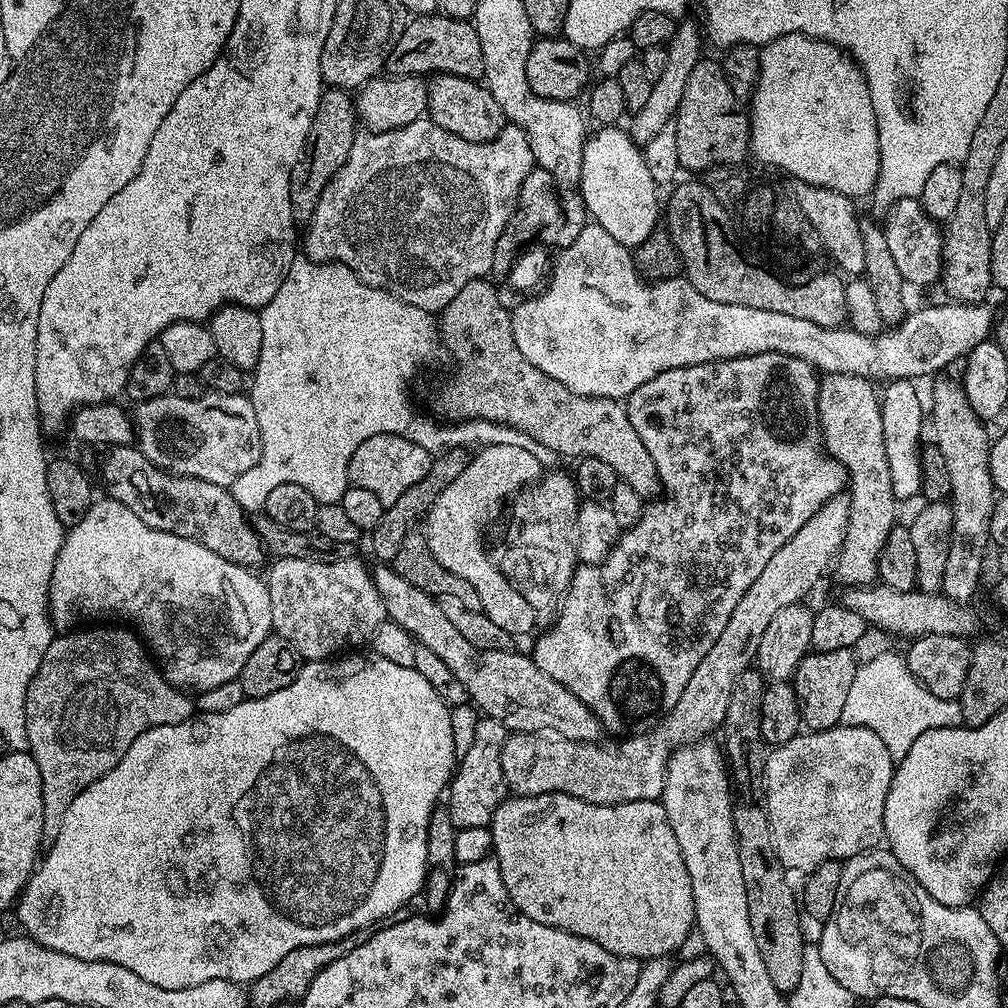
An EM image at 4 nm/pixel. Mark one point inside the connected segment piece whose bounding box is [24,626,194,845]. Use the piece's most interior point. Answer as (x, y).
(95, 691)

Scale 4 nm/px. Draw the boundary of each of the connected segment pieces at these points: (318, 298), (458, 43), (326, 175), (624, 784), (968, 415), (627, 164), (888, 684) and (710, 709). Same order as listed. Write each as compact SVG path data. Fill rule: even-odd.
M307 258L293 260L290 270L282 282L282 286L278 286L278 294L274 294L274 298L270 298L270 302L265 308L259 309L259 313L260 321L262 322L262 354L258 358L255 369L250 376L250 388L252 384L250 399L258 418L260 460L256 463L255 468L246 470L246 474L239 476L230 486L234 502L238 502L238 506L243 508L245 513L259 513L263 509L270 490L274 490L283 484L293 484L294 486L302 486L302 490L310 490L310 494L316 499L317 505L339 504L342 494L346 494L346 490L350 486L348 482L348 467L350 466L350 458L354 454L354 450L358 450L358 446L362 446L362 442L366 442L366 438L374 438L378 434L405 436L410 442L422 446L427 452L433 454L445 453L452 448L468 450L471 449L471 444L476 444L475 446L503 446L505 448L520 446L522 448L535 449L537 447L536 440L530 438L530 434L526 434L517 428L512 428L509 424L495 424L493 420L465 420L456 423L444 422L448 424L431 424L426 417L419 416L412 409L412 396L408 393L408 383L419 374L424 360L430 359L435 354L436 348L438 352L437 317L418 306L410 306L406 302L402 302L398 297L391 296L388 292L383 292L381 288L372 288L369 284L358 279L352 273L347 263L329 262L317 264L315 260Z
M443 14L416 16L405 23L398 42L392 44L386 65L387 75L427 77L449 72L467 80L479 81L484 74L482 42L478 42L475 23Z
M325 87L320 94L314 122L310 122L310 134L306 134L302 154L298 162L294 162L294 170L290 174L290 206L292 217L297 222L307 222L312 217L322 190L336 177L338 170L346 162L357 134L358 117L353 97L345 89Z
M513 732L502 746L502 774L505 789L512 796L537 796L561 792L582 798L591 804L625 804L639 800L660 800L664 794L666 760L656 748L644 752L640 760L631 760L620 752L607 752L596 742L571 740L548 732Z
M959 379L940 380L932 388L932 428L936 431L935 447L939 448L950 474L952 494L952 545L946 554L946 574L940 583L943 595L957 602L968 602L980 584L984 572L984 559L992 535L992 512L996 508L998 493L990 474L990 436L984 433L985 421L970 408L967 395Z
M605 125L596 131L585 139L578 192L589 217L620 245L634 250L658 228L658 190L650 178L643 151L625 129Z
M880 652L873 660L865 664L863 661L857 667L854 682L850 682L850 690L842 706L840 724L874 730L874 734L886 742L893 765L898 765L902 758L906 758L910 746L914 746L914 738L926 734L926 730L955 728L961 721L959 699L938 698L938 694L914 678L908 669L907 659L901 653L899 656L896 652Z
M843 495L834 497L772 555L770 562L762 566L762 574L754 578L754 586L742 594L742 602L734 606L734 614L730 614L730 622L722 634L710 646L705 656L700 657L698 670L690 674L690 682L686 682L686 690L682 690L682 698L674 706L667 717L668 740L672 746L679 746L699 740L705 734L719 729L726 718L726 706L730 706L730 690L734 690L734 682L738 674L753 667L758 654L758 642L762 642L762 634L766 634L766 626L770 626L770 618L782 606L801 603L804 595L820 580L824 571L833 567L844 545L850 506Z

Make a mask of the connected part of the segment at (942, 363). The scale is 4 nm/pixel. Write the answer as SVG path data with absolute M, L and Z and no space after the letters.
M947 302L948 304L932 304L929 308L920 308L917 312L909 311L895 326L881 331L874 336L861 336L853 332L848 326L840 327L840 344L844 344L844 356L832 356L828 364L836 364L836 368L860 368L860 376L871 378L873 381L889 382L898 379L917 378L916 376L932 376L943 370L947 364L956 359L967 357L979 343L987 341L994 332L994 312L988 308L980 308L979 303L962 304Z

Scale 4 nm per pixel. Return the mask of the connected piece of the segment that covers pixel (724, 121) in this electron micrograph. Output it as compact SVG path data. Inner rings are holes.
M701 58L686 78L682 102L674 117L678 146L678 164L688 174L704 174L721 166L734 166L750 152L750 116L734 94L723 63ZM700 172L700 173L696 173Z

